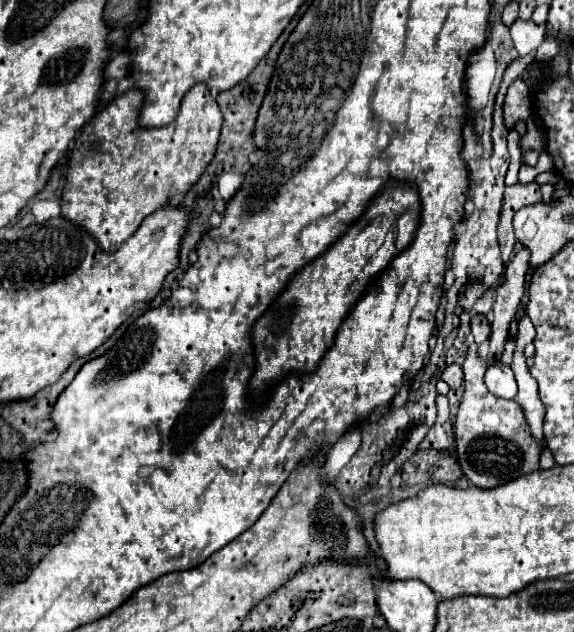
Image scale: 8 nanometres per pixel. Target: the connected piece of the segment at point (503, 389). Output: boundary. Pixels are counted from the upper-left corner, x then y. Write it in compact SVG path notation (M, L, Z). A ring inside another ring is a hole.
M502 363L488 367L486 385L488 385L490 393L494 393L496 397L502 397L502 399L514 399L518 393L518 385L516 385L512 369Z

